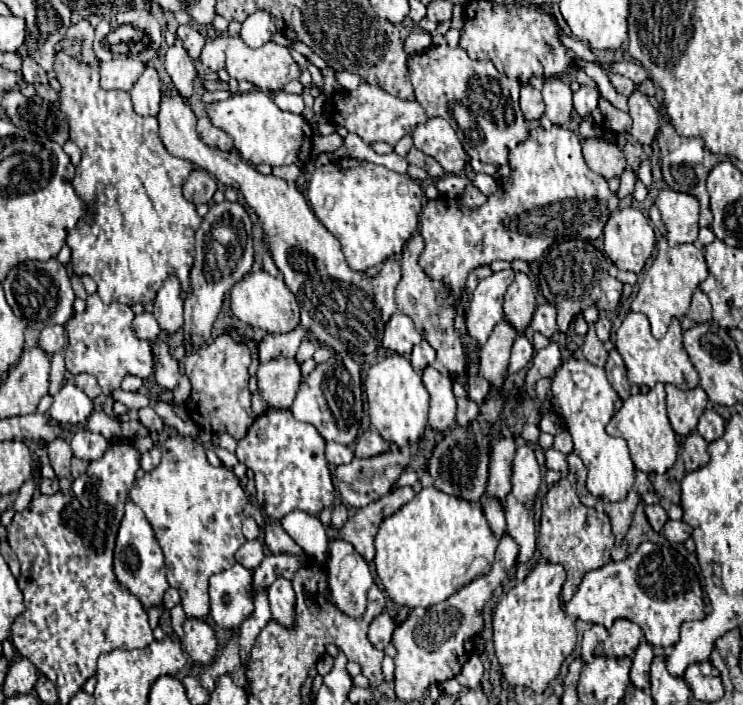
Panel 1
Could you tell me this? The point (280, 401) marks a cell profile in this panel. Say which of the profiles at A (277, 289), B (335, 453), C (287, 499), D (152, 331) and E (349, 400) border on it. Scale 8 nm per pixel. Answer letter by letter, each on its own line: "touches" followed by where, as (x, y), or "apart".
A: apart
B: apart
C: touches (279, 408)
D: apart
E: touches (295, 395)

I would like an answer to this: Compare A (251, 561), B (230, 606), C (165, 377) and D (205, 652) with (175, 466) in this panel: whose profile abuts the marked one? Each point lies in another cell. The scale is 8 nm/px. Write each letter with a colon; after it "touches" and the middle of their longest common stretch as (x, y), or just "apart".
A: touches (237, 550)
B: touches (208, 588)
C: apart
D: touches (198, 619)

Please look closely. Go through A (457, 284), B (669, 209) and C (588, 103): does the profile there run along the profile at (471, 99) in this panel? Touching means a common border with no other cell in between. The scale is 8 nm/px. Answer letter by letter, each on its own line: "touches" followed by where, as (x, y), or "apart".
A: touches (517, 145)
B: apart
C: apart

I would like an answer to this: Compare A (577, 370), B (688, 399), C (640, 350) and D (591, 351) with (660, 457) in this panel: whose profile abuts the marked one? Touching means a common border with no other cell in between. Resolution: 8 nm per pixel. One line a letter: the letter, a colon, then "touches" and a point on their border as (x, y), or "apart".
A: touches (622, 438)
B: touches (667, 412)
C: touches (655, 384)
D: apart

